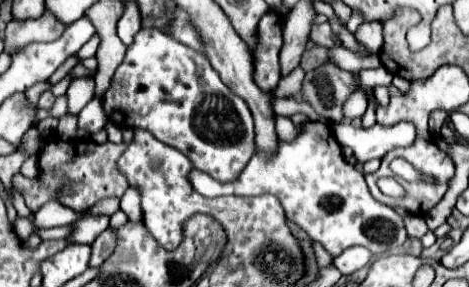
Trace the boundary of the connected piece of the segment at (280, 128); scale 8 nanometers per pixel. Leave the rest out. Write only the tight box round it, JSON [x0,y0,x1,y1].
[275,117,299,141]

